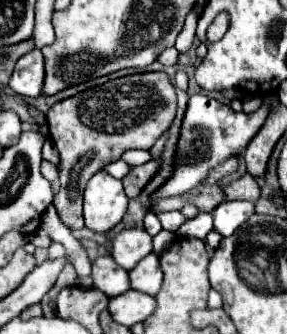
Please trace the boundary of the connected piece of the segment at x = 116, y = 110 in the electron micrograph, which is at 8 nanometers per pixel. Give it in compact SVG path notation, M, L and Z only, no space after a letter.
M152 71L152 73L138 73L138 75L126 75L114 81L108 81L106 85L82 91L70 99L64 99L56 105L50 107L46 113L48 129L50 129L50 141L60 153L60 163L58 163L58 175L60 175L60 193L54 199L54 207L60 215L60 219L66 223L70 229L82 229L84 219L82 219L82 193L88 183L88 179L98 171L104 169L108 163L118 161L124 151L130 149L144 149L148 151L156 139L168 131L176 117L176 91L174 85L170 83L168 75L164 71Z

